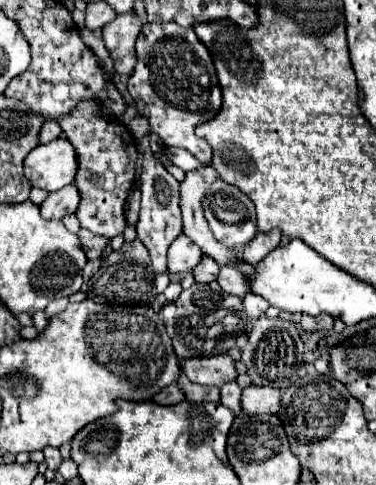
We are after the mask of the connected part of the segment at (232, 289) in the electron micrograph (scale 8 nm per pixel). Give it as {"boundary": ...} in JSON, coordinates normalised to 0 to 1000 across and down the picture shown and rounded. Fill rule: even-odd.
{"boundary":[[[593,551],[577,579],[582,579],[588,596],[609,608],[652,612],[657,604],[668,604],[668,584],[657,579],[657,571],[636,567],[636,559],[620,559],[620,551]]]}

